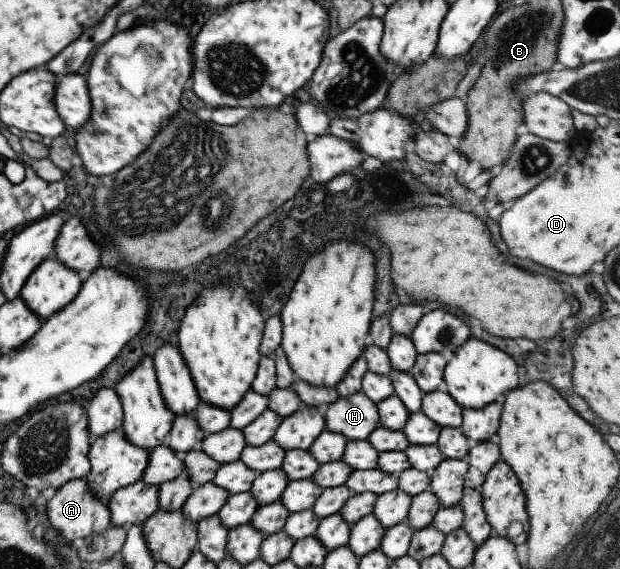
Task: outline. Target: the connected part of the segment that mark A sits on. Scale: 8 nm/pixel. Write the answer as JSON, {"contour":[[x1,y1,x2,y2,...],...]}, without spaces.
{"contour":[[72,479,64,483,55,491,53,498,47,501,45,515,47,522,52,525,66,541,78,543,88,534,97,534,104,531,110,525,110,513,107,505,100,503,100,500,86,487,86,481]]}

